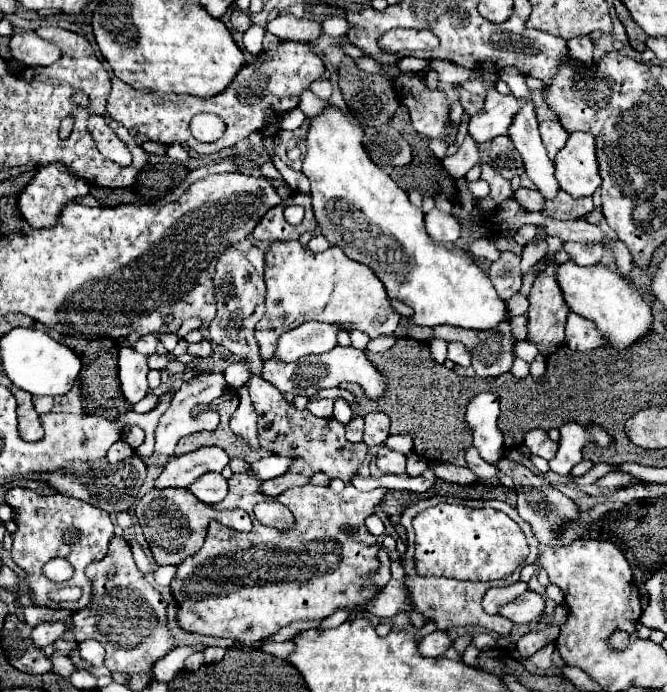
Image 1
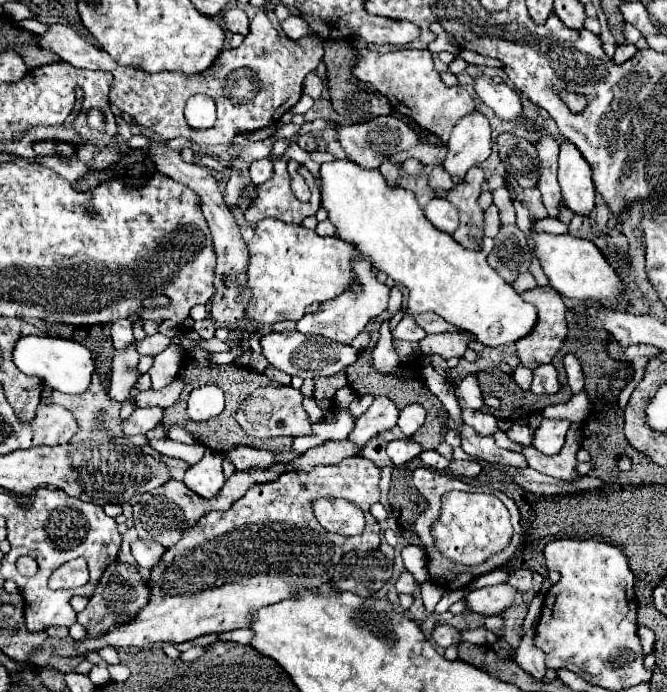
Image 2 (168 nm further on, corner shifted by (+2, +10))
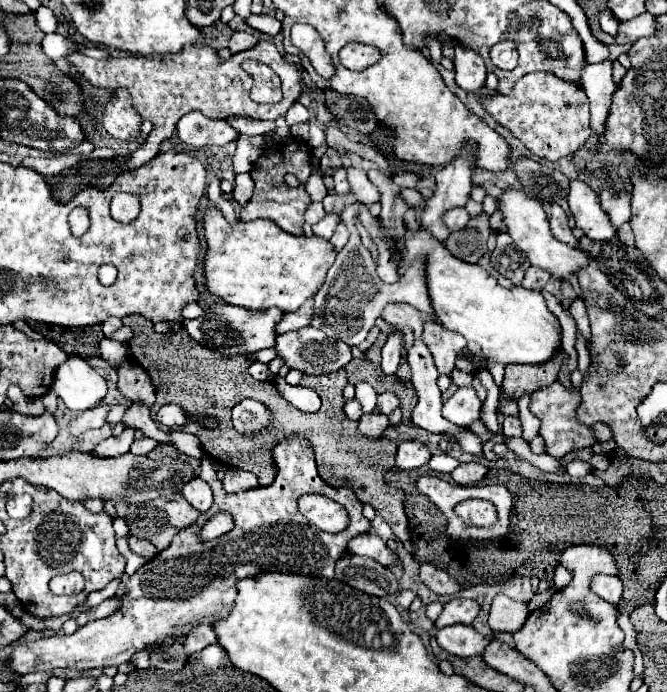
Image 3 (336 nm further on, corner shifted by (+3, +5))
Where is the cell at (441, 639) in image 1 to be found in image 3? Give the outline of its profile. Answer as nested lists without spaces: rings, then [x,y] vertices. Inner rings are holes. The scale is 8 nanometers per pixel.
[[[448,625],[436,633],[438,645],[456,655],[456,657],[472,657],[480,655],[484,647],[498,636],[498,633],[491,632],[490,637],[483,636],[468,625]]]

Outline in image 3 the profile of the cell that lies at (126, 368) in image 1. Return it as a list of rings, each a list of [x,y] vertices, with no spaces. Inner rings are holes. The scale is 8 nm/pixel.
[[[98,405],[98,407],[94,407],[94,409],[90,409],[90,411],[84,411],[82,415],[78,415],[78,417],[74,417],[72,421],[70,421],[70,425],[68,425],[68,433],[70,433],[70,437],[80,437],[84,431],[88,431],[88,429],[98,429],[98,427],[102,427],[104,423],[106,423],[106,413],[108,413],[108,405]]]

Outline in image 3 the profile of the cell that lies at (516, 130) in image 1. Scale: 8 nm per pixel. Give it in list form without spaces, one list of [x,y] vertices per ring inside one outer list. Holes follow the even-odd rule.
[[[464,45],[454,47],[454,73],[456,73],[456,83],[464,91],[478,91],[484,87],[486,79],[486,65],[478,53]]]

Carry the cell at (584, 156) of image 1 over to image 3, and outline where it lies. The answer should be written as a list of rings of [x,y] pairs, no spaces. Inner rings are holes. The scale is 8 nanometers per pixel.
[[[582,181],[570,183],[568,205],[574,215],[576,227],[580,227],[586,237],[594,241],[610,241],[612,237],[616,237],[618,229],[610,223],[608,215],[602,211],[596,191],[592,191],[586,183]]]

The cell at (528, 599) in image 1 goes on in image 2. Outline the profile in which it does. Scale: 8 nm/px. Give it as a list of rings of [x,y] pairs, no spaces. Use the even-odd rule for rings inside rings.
[[[497,584],[497,586],[485,586],[479,590],[469,592],[469,596],[465,598],[471,612],[477,614],[501,614],[509,608],[515,606],[515,598],[517,598],[517,590],[509,584]]]

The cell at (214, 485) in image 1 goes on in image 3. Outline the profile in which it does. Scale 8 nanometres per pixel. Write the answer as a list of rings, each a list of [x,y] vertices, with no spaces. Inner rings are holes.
[[[194,477],[190,483],[186,483],[182,489],[182,495],[198,511],[208,511],[212,505],[212,489],[200,477]]]

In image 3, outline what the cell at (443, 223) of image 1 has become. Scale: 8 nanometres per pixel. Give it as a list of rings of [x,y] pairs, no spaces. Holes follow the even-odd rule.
[[[450,209],[448,213],[444,213],[444,221],[446,221],[450,231],[460,231],[468,225],[470,215],[466,209]]]

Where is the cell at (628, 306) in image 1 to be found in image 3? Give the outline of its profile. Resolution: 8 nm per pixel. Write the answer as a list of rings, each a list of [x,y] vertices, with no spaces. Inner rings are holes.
[[[514,187],[506,189],[498,197],[498,211],[504,217],[504,223],[508,227],[510,237],[520,247],[520,251],[524,251],[528,255],[530,263],[550,271],[556,279],[564,279],[564,275],[572,275],[576,269],[582,269],[588,263],[588,255],[584,251],[572,249],[568,245],[564,245],[562,241],[558,241],[556,237],[552,237],[552,231],[548,227],[548,219],[544,215],[542,203],[528,197],[524,191],[514,189]]]

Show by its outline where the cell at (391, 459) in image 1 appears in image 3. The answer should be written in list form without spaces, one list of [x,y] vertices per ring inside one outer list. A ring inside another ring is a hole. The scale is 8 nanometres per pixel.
[[[402,441],[398,445],[398,455],[396,455],[396,467],[398,469],[416,469],[422,467],[430,461],[432,453],[428,445],[420,441]]]

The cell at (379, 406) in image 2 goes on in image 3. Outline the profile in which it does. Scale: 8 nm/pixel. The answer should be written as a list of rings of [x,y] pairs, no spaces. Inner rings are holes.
[[[384,391],[384,393],[380,393],[378,395],[378,405],[376,405],[376,409],[380,409],[380,413],[390,413],[392,409],[396,409],[398,407],[398,397],[396,397],[396,393],[392,393],[392,391]]]

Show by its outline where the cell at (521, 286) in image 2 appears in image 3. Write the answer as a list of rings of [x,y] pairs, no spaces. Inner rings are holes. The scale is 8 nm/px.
[[[528,267],[526,277],[522,281],[522,287],[526,287],[526,289],[544,289],[544,285],[548,283],[548,279],[550,279],[550,273],[546,269]]]

